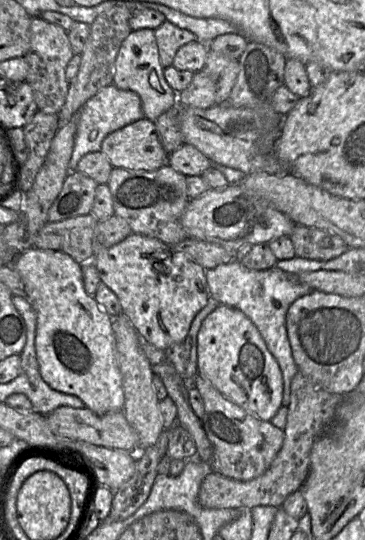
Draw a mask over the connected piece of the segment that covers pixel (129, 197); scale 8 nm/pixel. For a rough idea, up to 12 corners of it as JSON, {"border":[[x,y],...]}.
{"border":[[113,167],[114,214],[171,246],[189,238],[186,176]]}

